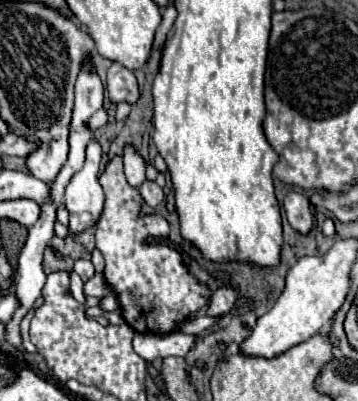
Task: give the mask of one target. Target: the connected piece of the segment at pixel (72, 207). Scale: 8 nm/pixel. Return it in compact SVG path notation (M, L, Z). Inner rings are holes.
M96 139L88 143L84 167L70 179L64 195L64 207L70 213L68 231L72 237L94 227L102 215L104 193L98 183L102 147Z

